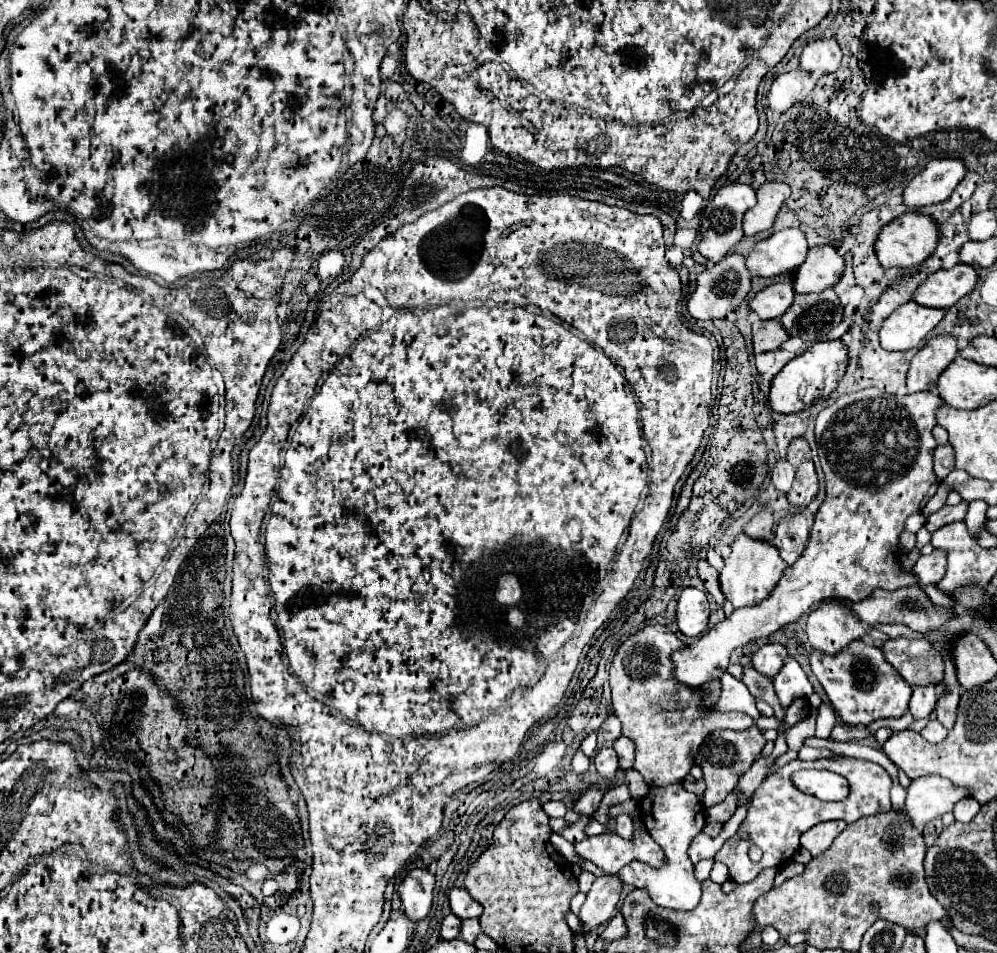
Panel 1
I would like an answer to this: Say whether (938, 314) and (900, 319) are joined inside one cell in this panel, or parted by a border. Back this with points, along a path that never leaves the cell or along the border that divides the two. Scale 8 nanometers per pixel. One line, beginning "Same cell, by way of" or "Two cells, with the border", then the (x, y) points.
Same cell, by way of (923, 313), (906, 325)

